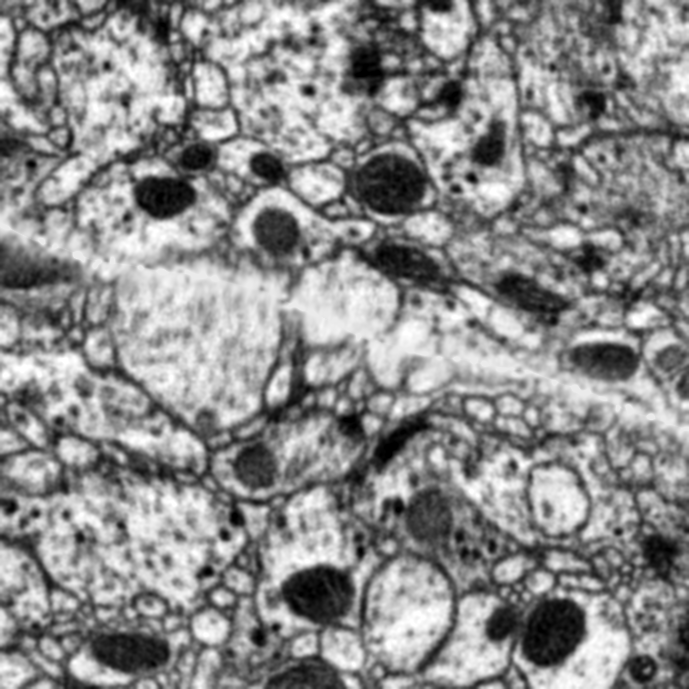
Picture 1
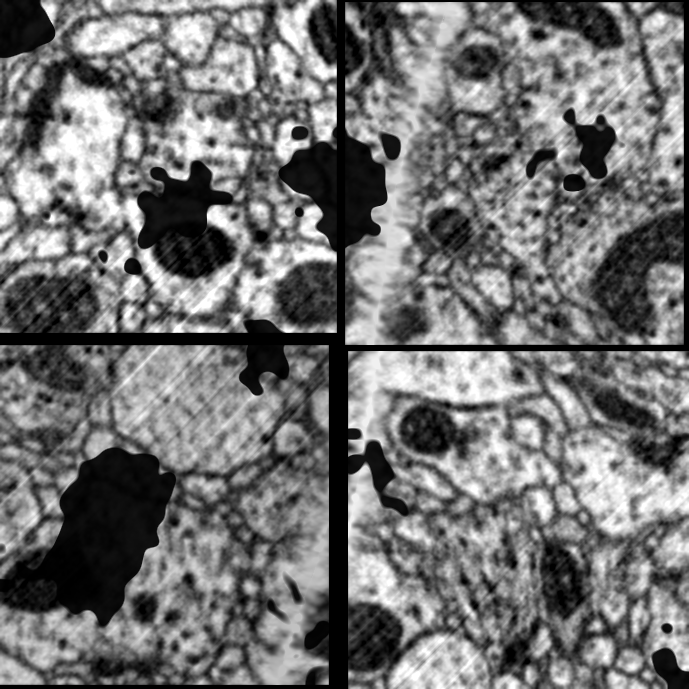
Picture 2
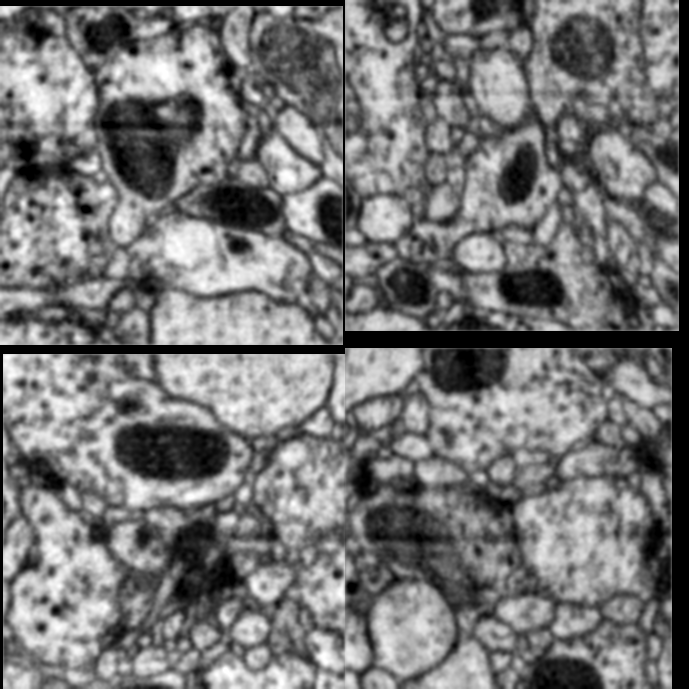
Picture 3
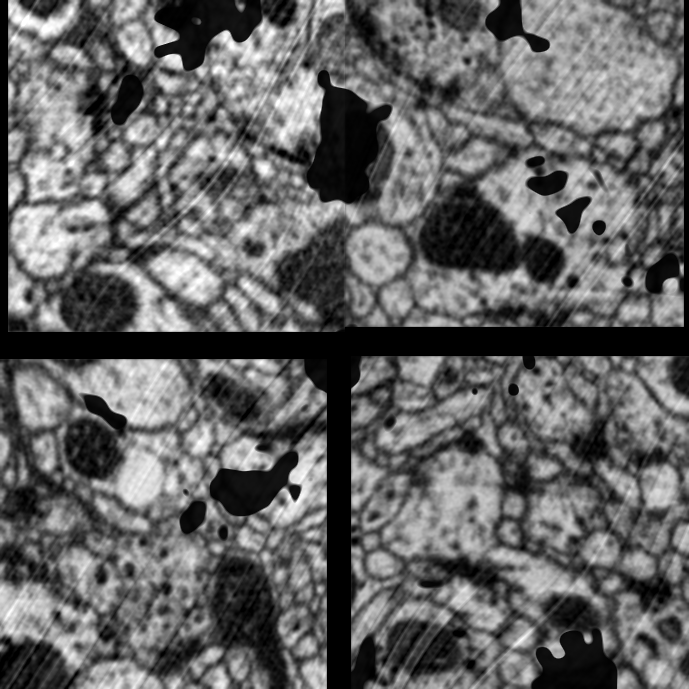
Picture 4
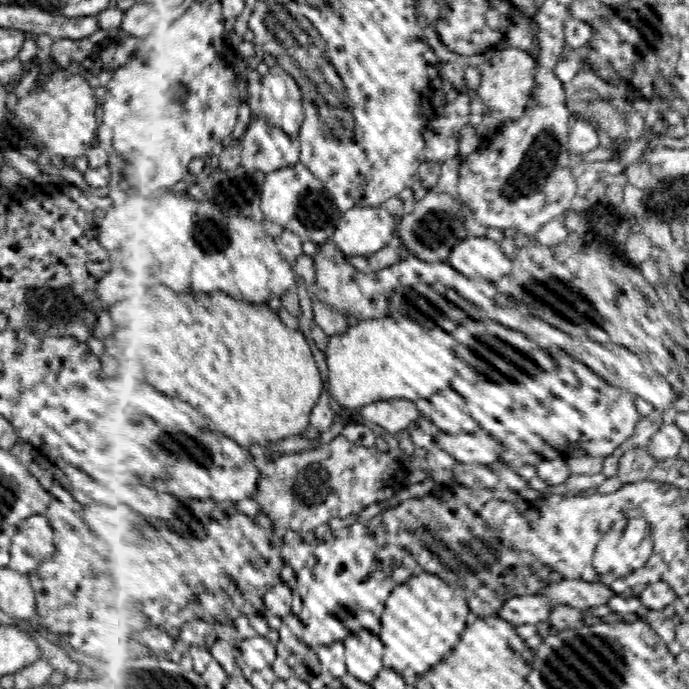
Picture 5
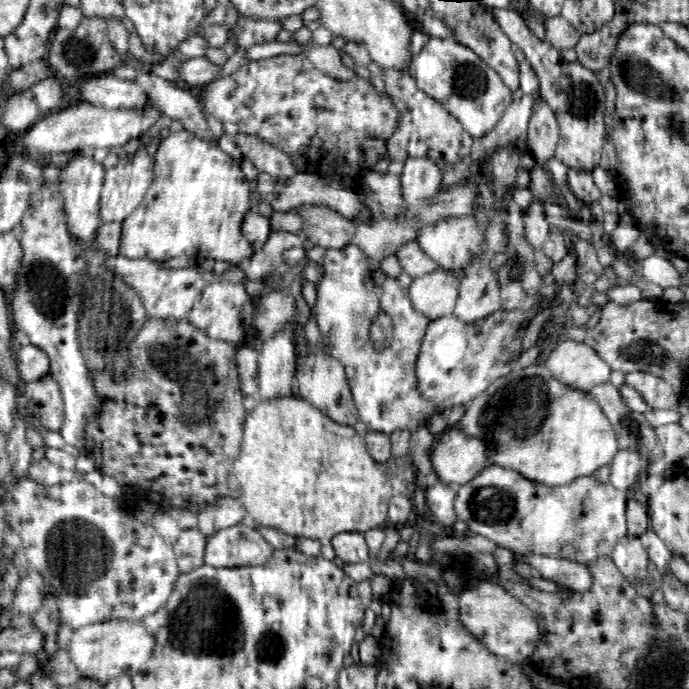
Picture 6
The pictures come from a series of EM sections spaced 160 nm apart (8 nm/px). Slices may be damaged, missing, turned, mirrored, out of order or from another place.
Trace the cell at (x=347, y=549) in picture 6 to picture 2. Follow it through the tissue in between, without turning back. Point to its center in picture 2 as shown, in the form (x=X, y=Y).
(x=211, y=489)

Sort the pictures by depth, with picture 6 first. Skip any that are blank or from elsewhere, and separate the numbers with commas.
6, 4, 2, 1, 5, 3

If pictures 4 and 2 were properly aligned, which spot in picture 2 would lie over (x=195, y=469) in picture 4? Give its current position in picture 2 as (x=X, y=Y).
(x=540, y=461)

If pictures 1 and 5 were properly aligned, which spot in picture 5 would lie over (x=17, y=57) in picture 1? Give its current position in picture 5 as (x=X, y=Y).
(x=70, y=108)

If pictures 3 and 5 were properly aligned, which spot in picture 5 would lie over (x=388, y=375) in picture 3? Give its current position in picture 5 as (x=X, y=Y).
(x=397, y=371)

